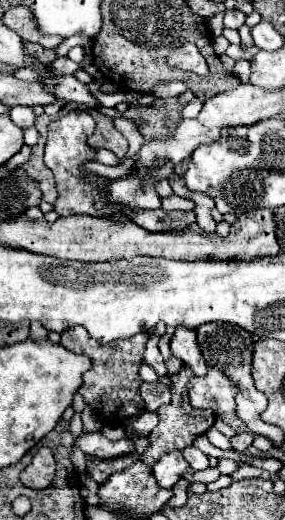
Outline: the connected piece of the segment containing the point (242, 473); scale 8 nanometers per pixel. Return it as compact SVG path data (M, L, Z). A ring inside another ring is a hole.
M244 465L244 467L238 467L230 477L232 477L232 481L240 481L240 479L248 479L248 477L260 477L262 472L262 469L256 469L256 467Z

